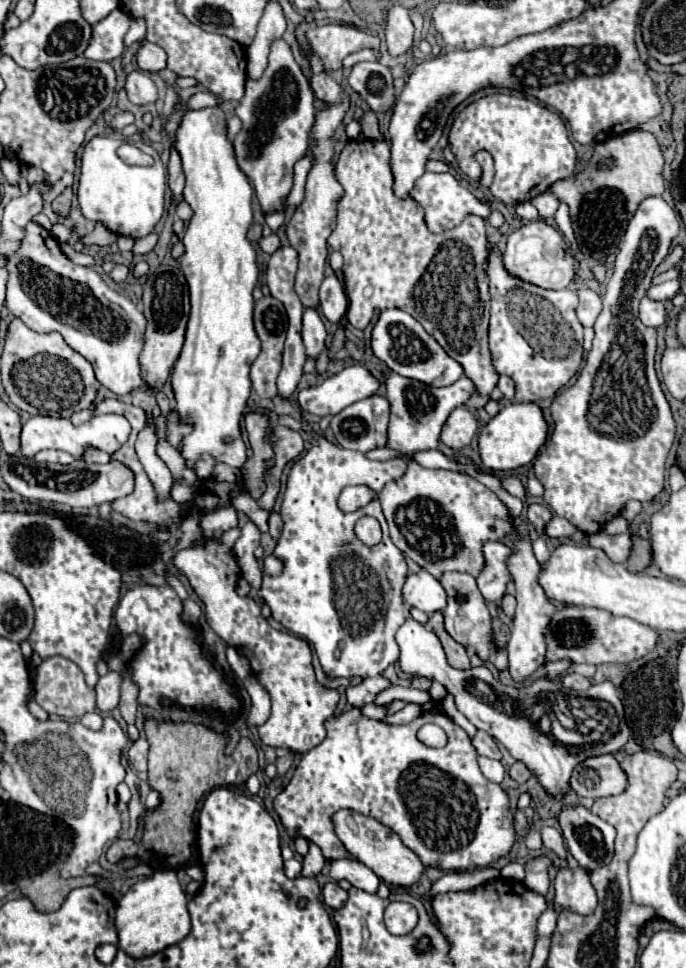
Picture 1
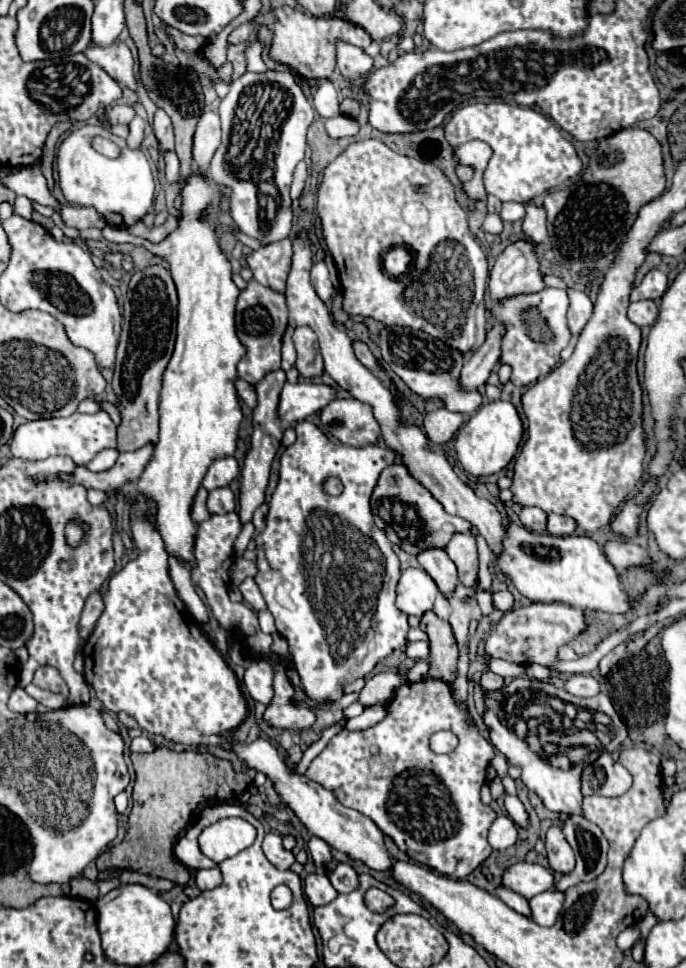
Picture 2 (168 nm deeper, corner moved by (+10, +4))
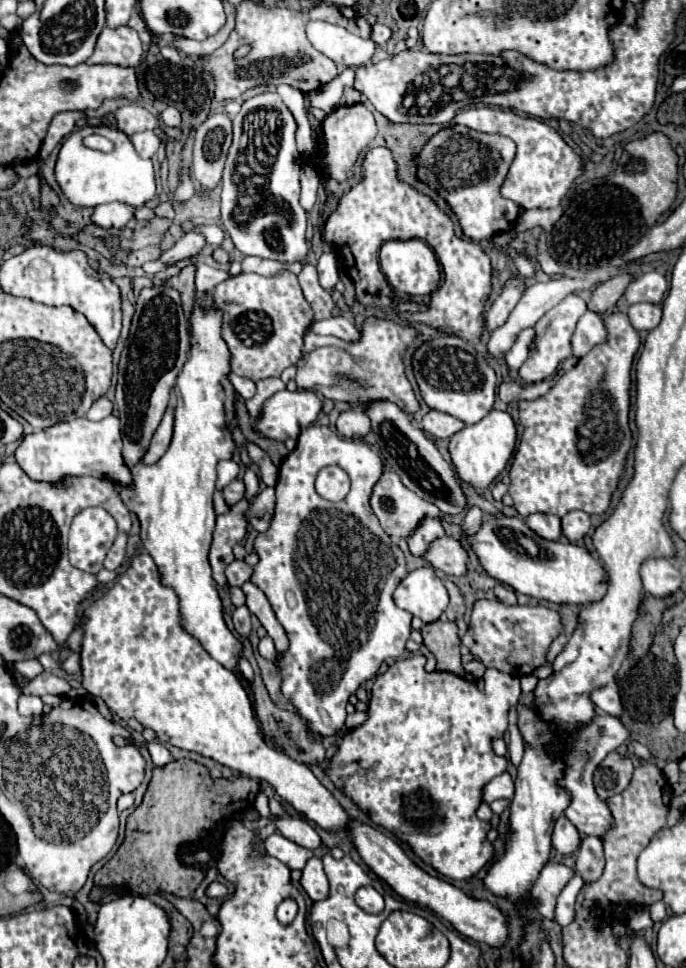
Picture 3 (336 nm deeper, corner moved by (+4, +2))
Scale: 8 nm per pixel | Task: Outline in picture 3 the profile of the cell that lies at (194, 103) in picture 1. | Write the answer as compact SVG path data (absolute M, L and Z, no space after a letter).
M166 107L160 117L162 117L162 121L164 121L168 127L180 127L180 111L178 111L178 109Z

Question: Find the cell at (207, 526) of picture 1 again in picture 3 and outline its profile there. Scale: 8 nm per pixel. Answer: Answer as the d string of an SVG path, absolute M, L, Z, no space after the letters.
M232 481L230 485L226 485L224 489L222 489L222 495L224 495L224 501L232 507L232 505L236 505L242 497L244 497L244 483L242 481Z

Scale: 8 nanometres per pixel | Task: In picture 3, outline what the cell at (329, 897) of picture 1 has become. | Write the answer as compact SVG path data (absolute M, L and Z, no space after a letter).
M312 857L306 867L302 869L302 879L300 879L304 891L308 893L308 897L312 901L322 901L328 897L330 887L328 887L328 879L326 873L322 869L322 861L318 857Z

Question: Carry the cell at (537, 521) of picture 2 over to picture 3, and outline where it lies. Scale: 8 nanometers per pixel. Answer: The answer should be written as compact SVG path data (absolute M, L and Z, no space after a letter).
M532 513L526 517L526 525L544 539L558 539L560 531L560 517L552 513Z

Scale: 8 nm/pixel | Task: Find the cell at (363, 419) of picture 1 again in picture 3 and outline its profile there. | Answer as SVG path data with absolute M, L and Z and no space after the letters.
M348 409L348 411L342 411L338 415L336 429L338 429L340 435L358 441L358 439L364 439L370 433L370 419L364 411Z

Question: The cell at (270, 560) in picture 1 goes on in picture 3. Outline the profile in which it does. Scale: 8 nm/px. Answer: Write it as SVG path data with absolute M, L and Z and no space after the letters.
M234 561L226 567L226 579L228 579L228 585L234 587L234 585L244 585L246 581L250 581L254 573L254 567L250 567L246 561Z

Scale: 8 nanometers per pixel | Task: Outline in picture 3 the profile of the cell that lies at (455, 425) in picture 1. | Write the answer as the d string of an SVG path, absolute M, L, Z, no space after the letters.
M428 411L424 415L424 419L420 421L420 429L430 433L432 437L438 437L438 439L448 439L452 437L454 433L458 433L460 429L464 427L464 423L448 413L440 413L440 411Z

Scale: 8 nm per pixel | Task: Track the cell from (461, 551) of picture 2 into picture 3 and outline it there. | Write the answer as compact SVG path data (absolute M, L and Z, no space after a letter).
M454 537L436 539L426 555L426 561L446 575L466 575L468 573L468 551Z

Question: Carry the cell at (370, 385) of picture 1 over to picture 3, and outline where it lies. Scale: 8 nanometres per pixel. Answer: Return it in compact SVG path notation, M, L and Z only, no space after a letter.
M280 391L272 395L262 409L262 417L254 421L256 431L262 437L284 441L298 437L300 427L308 427L322 411L322 401L314 391Z

